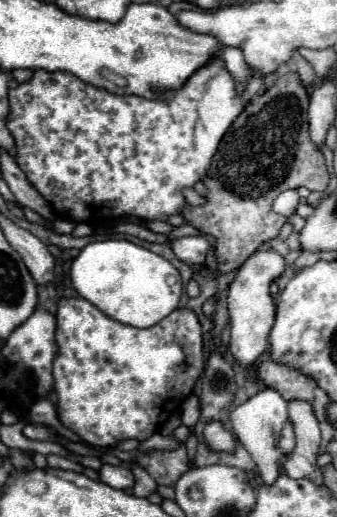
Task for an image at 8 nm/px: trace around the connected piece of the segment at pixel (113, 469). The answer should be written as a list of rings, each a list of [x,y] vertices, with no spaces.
[[[102,464],[102,468],[98,470],[100,480],[112,488],[124,490],[124,488],[132,488],[134,486],[134,476],[128,468],[124,466],[110,466],[110,464]]]

